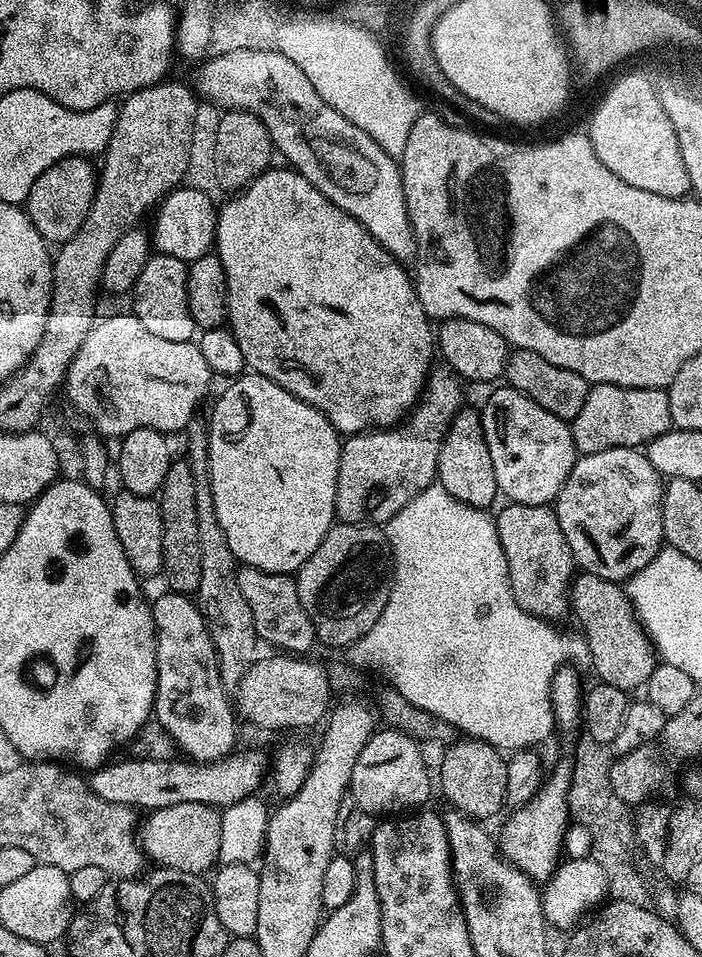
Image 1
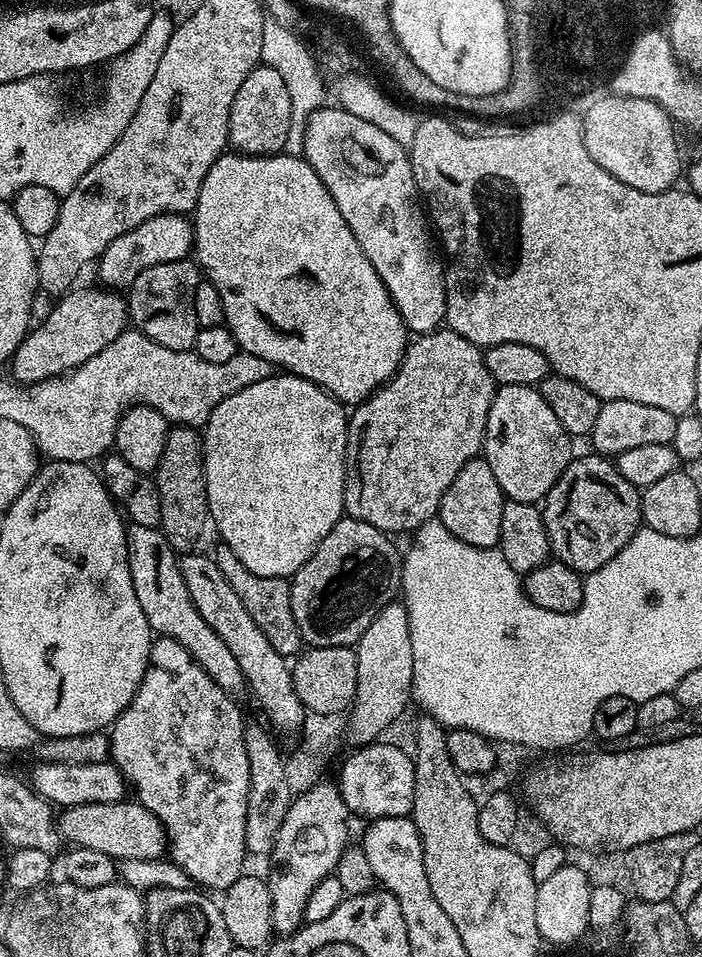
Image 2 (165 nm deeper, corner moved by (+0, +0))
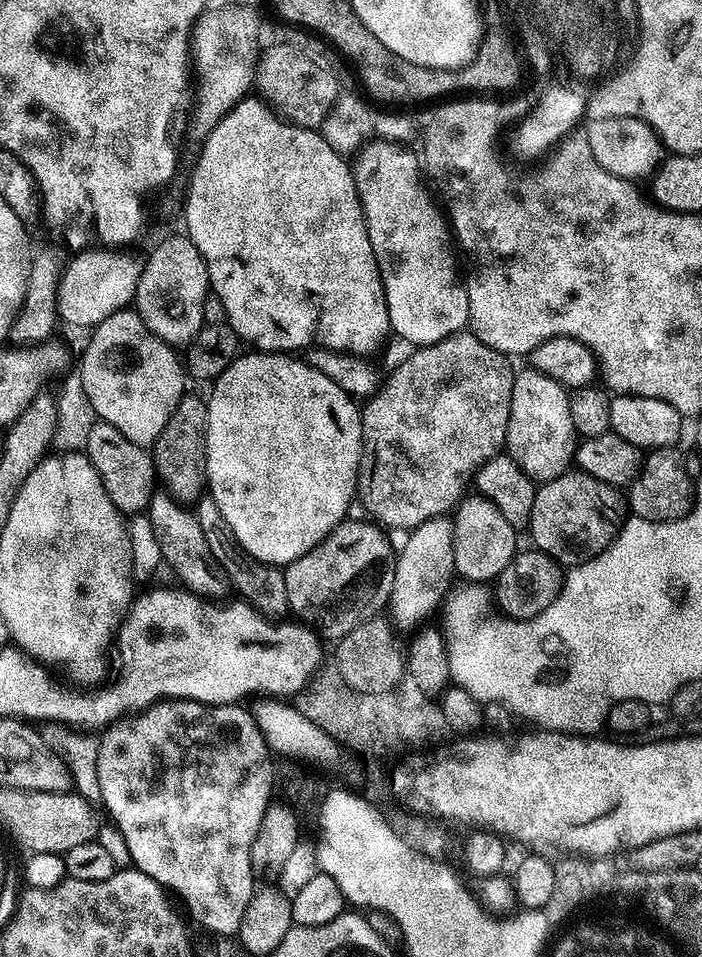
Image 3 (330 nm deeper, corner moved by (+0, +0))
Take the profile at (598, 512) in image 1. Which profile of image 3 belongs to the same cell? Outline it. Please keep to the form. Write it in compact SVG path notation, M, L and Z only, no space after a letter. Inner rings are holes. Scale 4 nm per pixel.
M579 470L563 472L558 478L545 480L537 487L534 506L526 525L532 531L537 549L553 556L561 566L581 564L606 550L620 533L626 519L626 504L615 487L598 482Z

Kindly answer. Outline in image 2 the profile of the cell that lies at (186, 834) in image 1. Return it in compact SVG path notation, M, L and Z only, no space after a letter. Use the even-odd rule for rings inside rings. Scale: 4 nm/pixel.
M94 802L63 809L58 816L58 831L69 845L86 850L102 850L102 854L110 854L117 862L158 860L169 847L159 818L135 802Z

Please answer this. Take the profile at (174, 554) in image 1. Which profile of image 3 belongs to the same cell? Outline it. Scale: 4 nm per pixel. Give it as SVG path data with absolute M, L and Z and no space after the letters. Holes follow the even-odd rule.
M186 394L178 402L174 414L170 414L170 422L166 422L162 434L158 434L150 449L159 487L183 506L195 505L206 492L204 431L207 429L208 405L205 397Z

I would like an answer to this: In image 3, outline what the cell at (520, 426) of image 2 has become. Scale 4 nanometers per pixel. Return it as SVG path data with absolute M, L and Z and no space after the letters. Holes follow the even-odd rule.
M535 368L516 372L510 394L510 412L504 438L506 454L533 482L553 480L573 467L578 437L570 422L570 392L563 384L546 378Z

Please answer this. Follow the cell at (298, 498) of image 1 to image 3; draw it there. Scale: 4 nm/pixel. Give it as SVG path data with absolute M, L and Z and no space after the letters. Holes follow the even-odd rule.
M248 350L237 356L234 362L211 385L212 393L207 393L208 429L204 431L204 445L206 446L206 492L213 502L222 510L222 518L226 518L226 526L231 532L233 540L254 560L262 564L273 566L287 566L292 564L302 554L314 550L318 542L322 542L339 524L343 524L349 515L348 507L354 504L356 496L356 475L360 469L360 455L362 454L362 422L360 421L361 405L348 395L338 382L330 382L326 374L314 370L303 360L297 360L292 354L278 352L262 352Z

